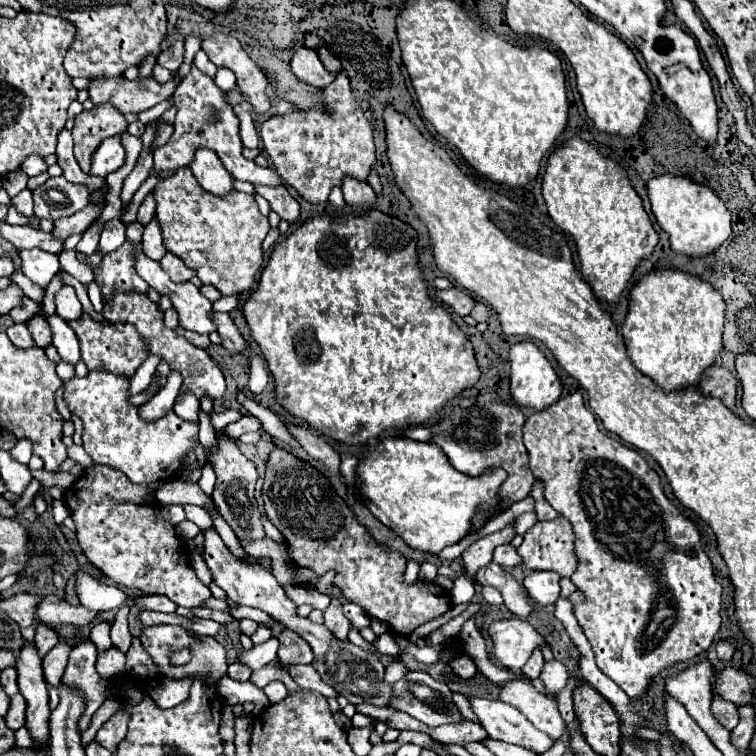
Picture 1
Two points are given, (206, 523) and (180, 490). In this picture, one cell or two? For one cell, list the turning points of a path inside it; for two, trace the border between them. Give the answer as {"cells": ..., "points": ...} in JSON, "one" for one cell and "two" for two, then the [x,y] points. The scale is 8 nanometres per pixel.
{"cells":"two","points":[[182,506],[185,504],[197,505],[205,509],[205,511],[207,511],[209,514],[211,514]]}

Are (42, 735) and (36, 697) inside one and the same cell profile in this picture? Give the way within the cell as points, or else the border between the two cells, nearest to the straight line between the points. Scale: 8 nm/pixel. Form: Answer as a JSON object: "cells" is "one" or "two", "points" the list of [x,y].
{"cells":"one","points":[[42,706]]}

